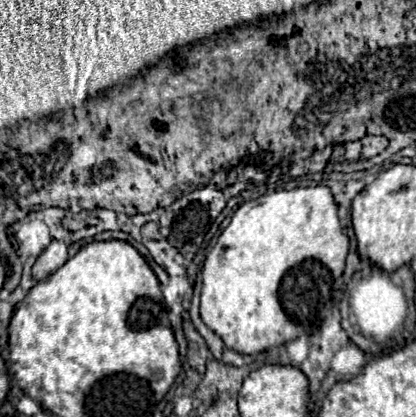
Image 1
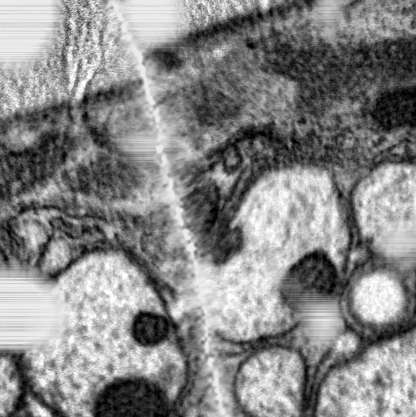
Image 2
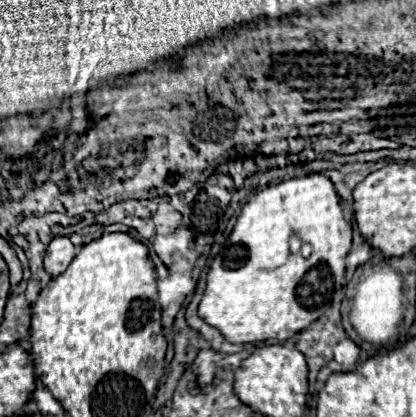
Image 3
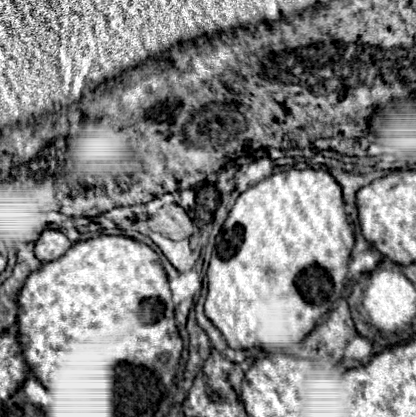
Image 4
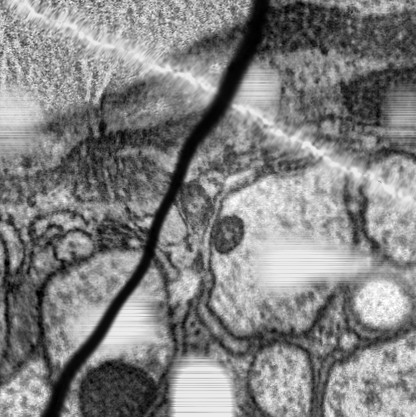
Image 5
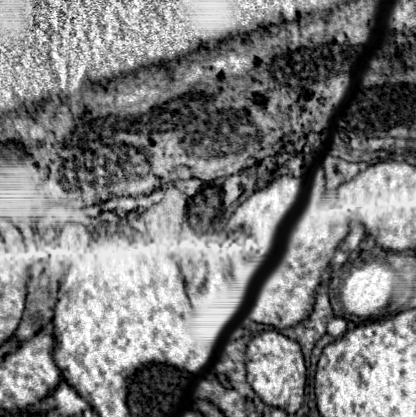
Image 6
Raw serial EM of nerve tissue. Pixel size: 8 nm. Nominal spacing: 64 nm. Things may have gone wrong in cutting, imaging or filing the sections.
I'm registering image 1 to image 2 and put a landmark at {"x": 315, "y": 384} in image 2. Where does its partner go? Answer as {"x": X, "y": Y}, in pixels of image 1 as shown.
{"x": 319, "y": 399}

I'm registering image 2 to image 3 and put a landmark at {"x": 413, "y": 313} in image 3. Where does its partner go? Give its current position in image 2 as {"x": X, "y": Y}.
{"x": 415, "y": 304}

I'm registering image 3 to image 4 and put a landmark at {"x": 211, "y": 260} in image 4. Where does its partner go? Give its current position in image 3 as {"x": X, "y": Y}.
{"x": 214, "y": 265}

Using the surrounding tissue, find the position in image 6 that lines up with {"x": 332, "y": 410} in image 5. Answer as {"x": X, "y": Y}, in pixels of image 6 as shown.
{"x": 323, "y": 394}

